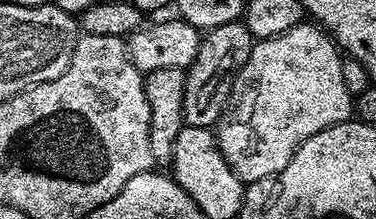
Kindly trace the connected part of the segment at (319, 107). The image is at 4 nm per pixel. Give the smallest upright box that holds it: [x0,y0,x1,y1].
[217,21,353,185]

